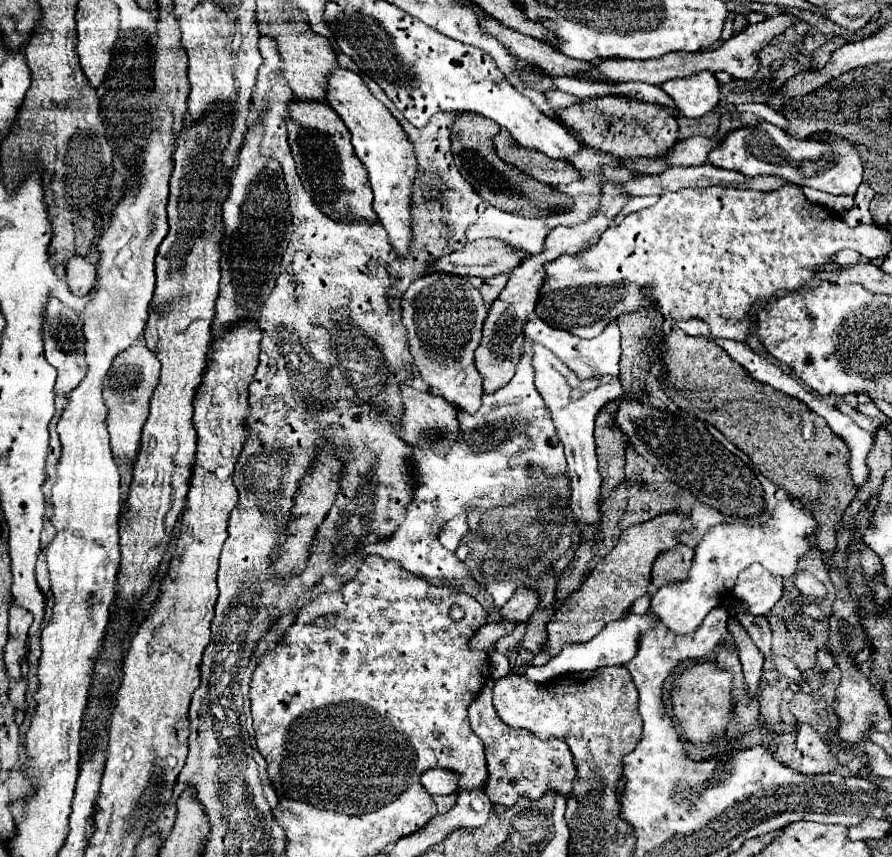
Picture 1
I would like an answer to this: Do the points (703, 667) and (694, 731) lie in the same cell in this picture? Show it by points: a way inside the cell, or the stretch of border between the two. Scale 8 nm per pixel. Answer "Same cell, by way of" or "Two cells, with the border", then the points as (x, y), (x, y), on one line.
Same cell, by way of (687, 693)

